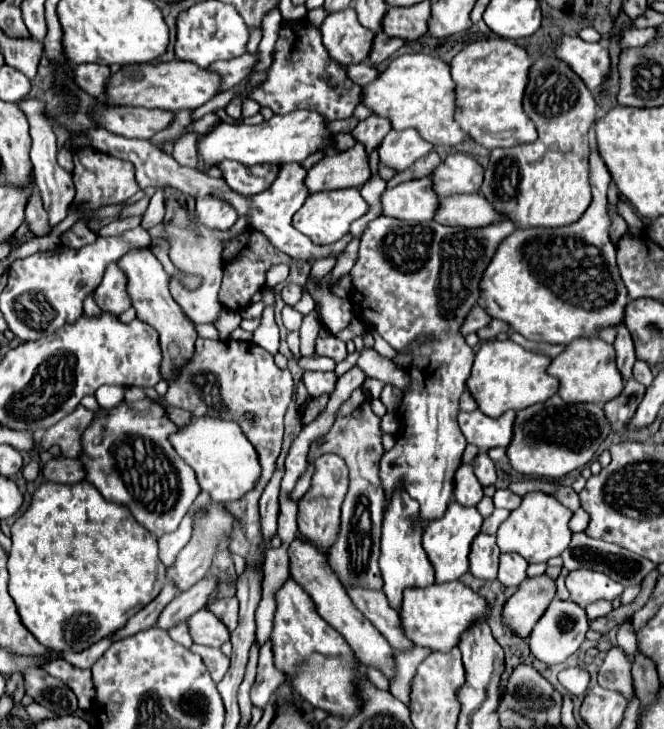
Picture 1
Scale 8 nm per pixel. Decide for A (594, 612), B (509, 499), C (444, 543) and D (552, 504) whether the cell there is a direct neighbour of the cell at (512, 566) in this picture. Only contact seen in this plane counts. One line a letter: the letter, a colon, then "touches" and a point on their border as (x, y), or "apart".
A: apart
B: apart
C: apart
D: touches (517, 554)

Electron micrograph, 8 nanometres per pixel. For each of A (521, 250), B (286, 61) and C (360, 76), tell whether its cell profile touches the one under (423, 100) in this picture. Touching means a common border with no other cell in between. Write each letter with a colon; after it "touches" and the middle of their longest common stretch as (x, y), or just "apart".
A: apart
B: touches (362, 95)
C: touches (372, 80)

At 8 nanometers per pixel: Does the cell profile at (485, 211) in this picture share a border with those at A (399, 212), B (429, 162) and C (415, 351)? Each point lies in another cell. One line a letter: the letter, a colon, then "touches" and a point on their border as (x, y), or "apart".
A: touches (436, 208)
B: apart
C: touches (467, 226)

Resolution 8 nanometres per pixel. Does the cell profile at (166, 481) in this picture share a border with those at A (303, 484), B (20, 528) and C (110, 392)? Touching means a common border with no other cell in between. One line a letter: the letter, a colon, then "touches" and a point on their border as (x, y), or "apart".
A: apart
B: touches (123, 506)
C: touches (111, 407)

